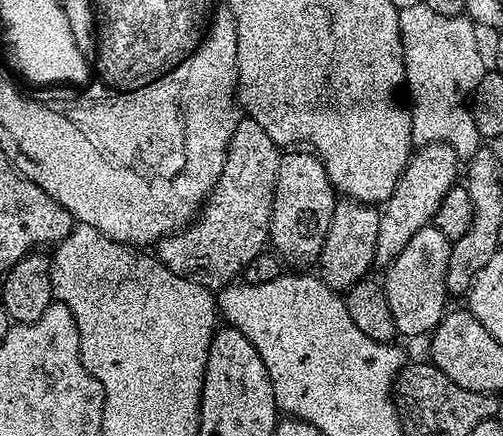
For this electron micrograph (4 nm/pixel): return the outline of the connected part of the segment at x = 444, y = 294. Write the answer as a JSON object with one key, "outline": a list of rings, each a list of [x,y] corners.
{"outline":[[[435,224],[422,227],[422,231],[418,231],[418,235],[414,235],[414,239],[410,239],[410,243],[406,243],[406,247],[402,247],[398,259],[394,259],[392,264],[387,266],[385,277],[382,277],[384,286],[384,294],[390,303],[390,315],[394,315],[394,327],[397,334],[404,337],[420,337],[431,334],[436,325],[444,317],[446,306],[444,304],[450,300],[448,292],[448,284],[446,283],[446,271],[450,263],[450,251],[452,250],[452,242],[446,235],[442,235],[442,231],[438,231]]]}

